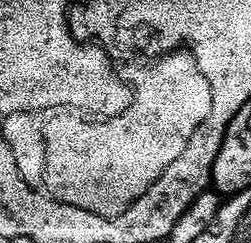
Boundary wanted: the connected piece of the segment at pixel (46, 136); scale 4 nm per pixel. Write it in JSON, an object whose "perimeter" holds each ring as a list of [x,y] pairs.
{"perimeter":[[[173,55],[173,59],[157,63],[157,71],[149,71],[149,103],[133,103],[133,107],[129,107],[121,119],[113,119],[113,123],[89,127],[89,123],[77,123],[77,119],[69,119],[69,115],[31,117],[37,127],[39,141],[43,143],[41,177],[39,181],[31,181],[31,186],[61,203],[99,213],[103,217],[122,215],[137,198],[147,193],[163,169],[183,153],[183,145],[187,145],[191,133],[199,129],[210,109],[211,85],[207,85],[207,77],[197,75],[193,59]]]}

